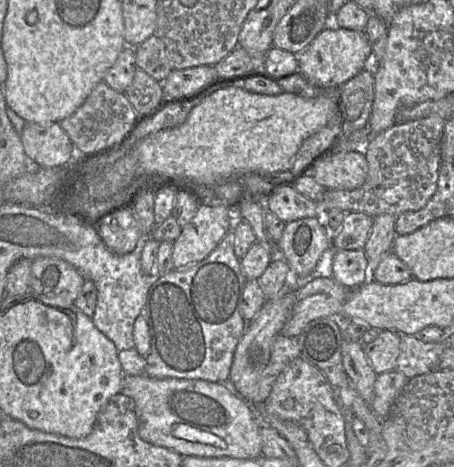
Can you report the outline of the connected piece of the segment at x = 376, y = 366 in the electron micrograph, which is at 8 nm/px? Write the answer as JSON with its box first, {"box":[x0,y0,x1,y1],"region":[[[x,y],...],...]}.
{"box":[363,330,401,374],"region":[[[383,330],[374,341],[363,346],[368,362],[377,374],[396,368],[401,335],[395,331]]]}

